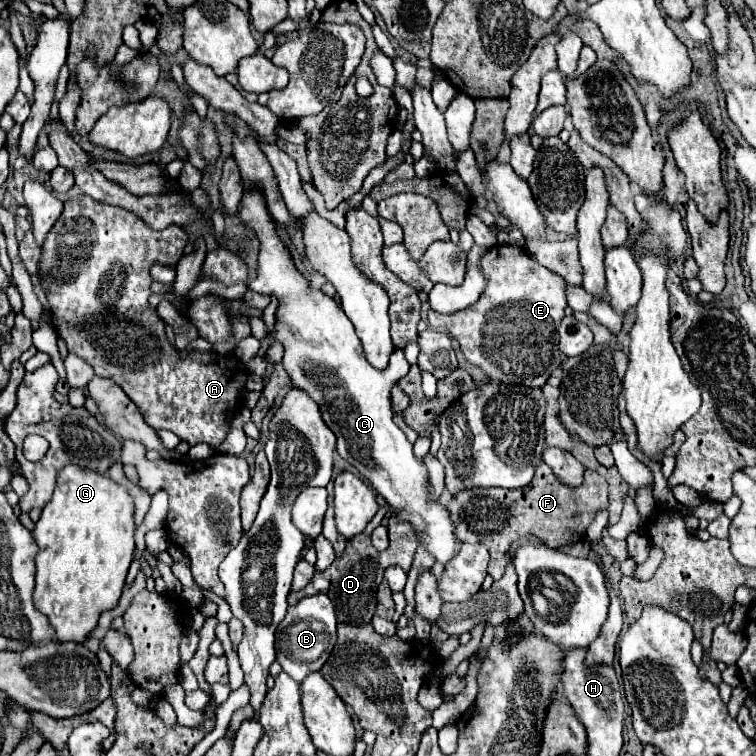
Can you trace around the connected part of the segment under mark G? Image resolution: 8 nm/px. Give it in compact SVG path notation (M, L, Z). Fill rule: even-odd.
M66 466L64 470L60 470L58 474L58 484L56 484L56 490L54 490L54 496L52 500L44 506L42 510L42 516L40 520L36 522L36 528L34 528L34 542L38 546L38 554L36 554L36 588L34 588L34 602L36 602L36 610L40 610L50 626L54 628L56 632L56 638L58 642L84 642L92 630L96 628L98 624L98 618L102 612L106 610L112 610L120 596L122 596L122 590L124 590L124 582L126 582L126 574L128 574L128 568L130 568L130 562L132 562L132 556L134 556L134 502L132 498L128 496L126 488L122 488L120 484L116 484L114 480L102 476L102 474L96 474L92 470L84 470L84 468L76 468L76 466Z

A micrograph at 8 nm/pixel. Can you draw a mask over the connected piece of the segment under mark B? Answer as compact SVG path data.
M324 594L306 596L296 606L288 608L286 618L278 626L276 662L290 678L302 682L310 672L316 672L324 666L334 644L336 644L336 614L330 598L326 598Z

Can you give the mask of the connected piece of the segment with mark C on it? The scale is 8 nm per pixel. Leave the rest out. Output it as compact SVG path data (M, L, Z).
M274 222L272 236L266 236L270 240L258 238L258 274L248 288L258 294L276 296L278 300L272 338L284 346L282 366L290 376L292 386L304 390L320 406L326 426L338 440L338 454L348 460L392 508L404 508L400 518L410 522L420 542L438 562L446 564L460 548L460 542L454 536L454 524L440 502L428 500L428 470L424 462L414 458L412 444L394 424L390 406L392 384L410 370L404 352L396 350L390 358L390 366L382 372L370 366L364 358L360 338L344 310L322 290L312 288L296 270L292 254L286 244L282 244L276 228Z

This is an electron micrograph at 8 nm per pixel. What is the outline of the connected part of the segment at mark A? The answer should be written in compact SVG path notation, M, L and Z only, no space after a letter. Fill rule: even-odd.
M78 196L64 204L62 216L44 240L38 262L38 278L52 310L52 326L72 354L84 358L94 368L96 376L114 380L140 408L144 420L152 428L172 430L190 446L206 442L216 450L224 442L230 422L240 410L240 392L246 388L248 368L244 370L244 364L234 354L222 356L216 352L192 350L188 356L180 356L166 338L164 320L154 308L150 308L150 268L154 264L178 264L184 256L184 246L186 232L180 226L168 226L156 232L124 208L104 206L90 196ZM100 296L118 298L112 306L108 306Z

